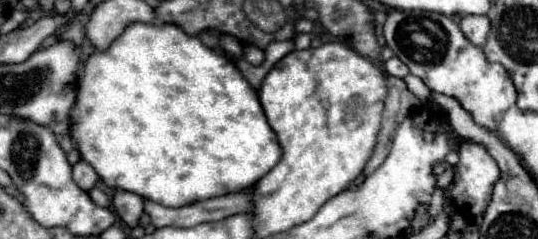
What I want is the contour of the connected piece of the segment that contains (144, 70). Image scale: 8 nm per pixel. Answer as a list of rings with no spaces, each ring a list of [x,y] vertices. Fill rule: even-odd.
[[[140,22],[130,24],[106,52],[94,52],[86,60],[84,74],[78,78],[76,86],[78,86],[78,96],[70,118],[72,118],[72,138],[76,140],[76,148],[80,150],[80,156],[98,172],[104,184],[134,192],[146,200],[152,200],[170,208],[180,208],[192,202],[224,196],[230,192],[240,192],[240,190],[252,188],[262,176],[266,176],[282,156],[282,146],[278,144],[278,138],[266,120],[266,114],[258,100],[258,92],[240,74],[234,62],[206,48],[196,36],[188,36],[182,28],[174,24],[140,24]]]

